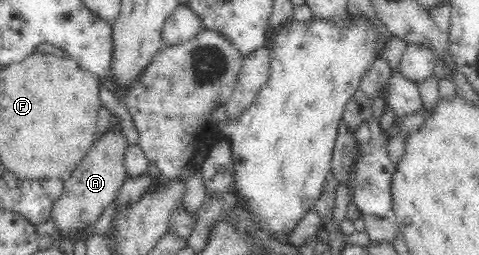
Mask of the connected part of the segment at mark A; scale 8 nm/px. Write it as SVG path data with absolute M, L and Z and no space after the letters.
M109 128L97 138L82 161L72 170L70 176L63 181L60 196L52 202L50 219L54 220L57 230L55 238L68 237L90 224L96 224L104 209L117 198L120 187L128 174L125 172L127 138L119 128Z

